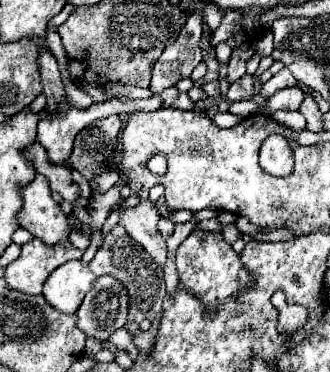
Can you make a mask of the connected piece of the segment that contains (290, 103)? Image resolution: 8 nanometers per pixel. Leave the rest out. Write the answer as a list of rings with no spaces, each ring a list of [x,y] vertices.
[[[294,86],[294,88],[284,88],[280,90],[278,94],[274,94],[270,100],[268,100],[268,106],[270,106],[270,112],[276,112],[279,110],[298,110],[302,100],[304,100],[304,92]]]

